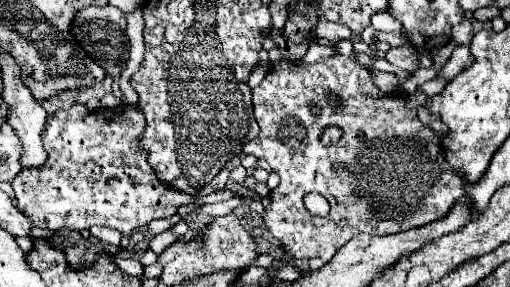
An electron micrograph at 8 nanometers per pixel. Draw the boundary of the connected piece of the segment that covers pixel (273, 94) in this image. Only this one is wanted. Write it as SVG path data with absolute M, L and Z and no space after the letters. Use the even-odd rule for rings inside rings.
M356 53L323 58L316 64L307 64L307 70L305 64L297 60L275 60L263 82L253 88L253 114L261 132L255 140L245 144L243 152L267 160L281 176L279 186L271 190L271 204L265 206L263 220L273 238L279 240L281 248L291 258L323 258L323 262L329 262L343 244L361 232L387 236L425 226L433 220L441 220L455 202L465 196L461 176L445 164L445 156L441 156L441 140L433 136L429 126L421 124L417 108L407 108L405 96L399 92L391 96L375 88L371 72L357 62ZM329 94L339 96L337 108L329 104ZM327 126L343 130L339 142L333 146L323 146L319 138ZM359 132L365 136L363 140L359 140ZM309 192L319 192L329 200L331 212L325 218L313 216L305 208L303 198Z

